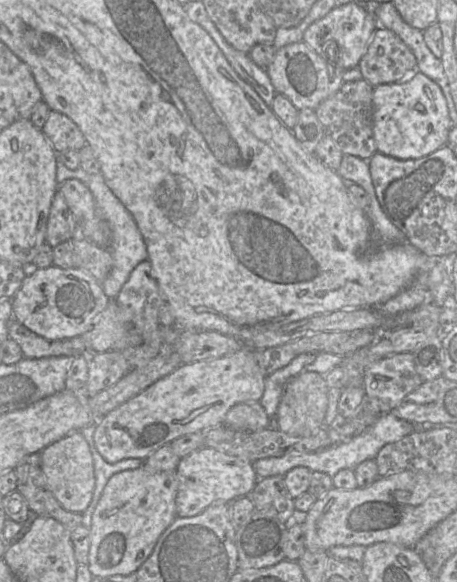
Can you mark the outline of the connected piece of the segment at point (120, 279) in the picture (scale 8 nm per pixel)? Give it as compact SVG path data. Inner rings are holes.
M57 161L58 184L61 184L68 179L77 179L89 188L94 197L99 216L103 218L110 226L111 244L108 250L110 251L113 258L113 264L107 277L102 282L102 288L105 295L109 299L115 299L125 282L128 280L128 277L133 269L141 261L147 260L148 258L148 253L143 237L130 212L106 185L101 172L99 174L89 174L82 170L81 167L76 170L70 170L61 162Z

